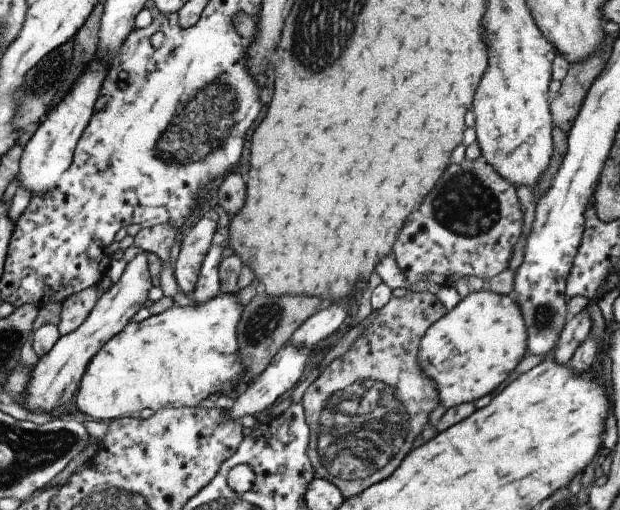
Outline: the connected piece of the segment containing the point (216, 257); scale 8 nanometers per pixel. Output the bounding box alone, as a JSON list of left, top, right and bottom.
[171,243,226,307]

